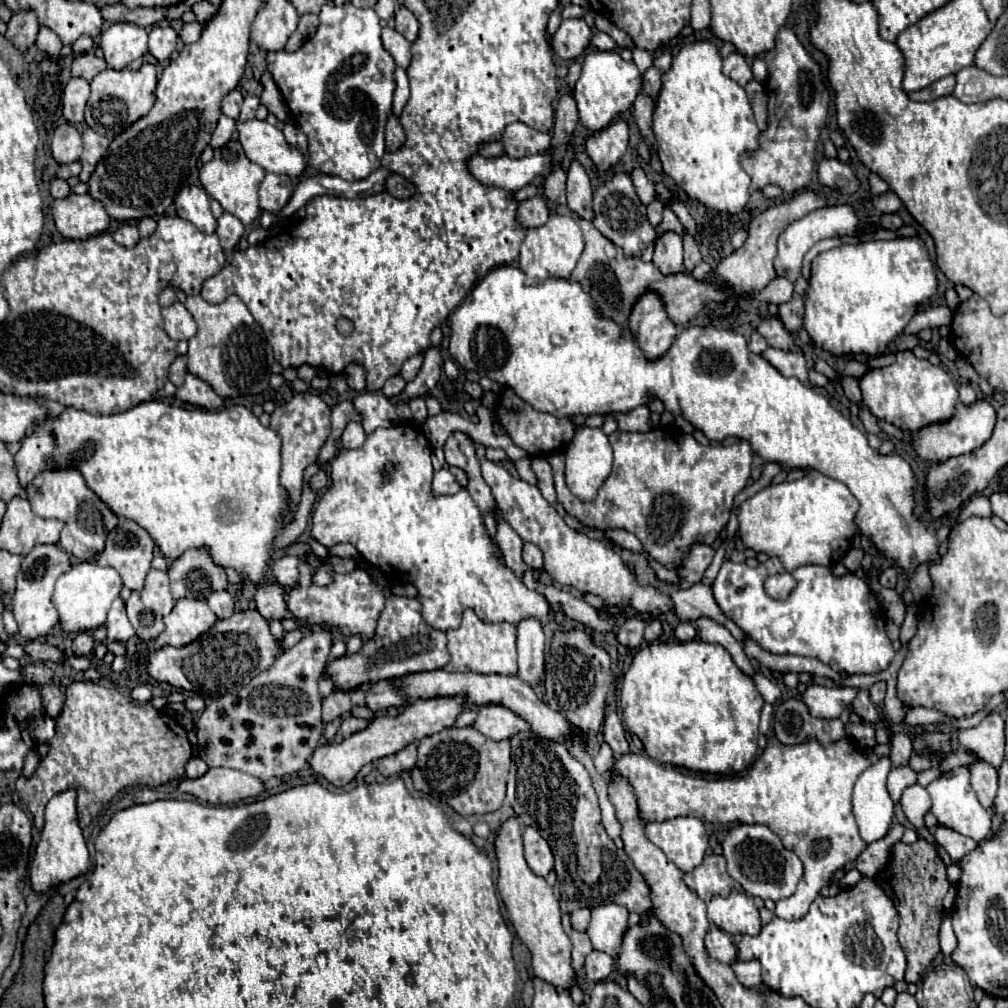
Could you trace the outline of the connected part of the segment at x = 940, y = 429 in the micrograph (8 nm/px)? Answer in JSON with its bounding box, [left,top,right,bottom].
[909,398,997,462]

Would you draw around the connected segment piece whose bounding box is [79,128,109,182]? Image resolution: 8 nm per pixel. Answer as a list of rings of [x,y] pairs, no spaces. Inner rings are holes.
[[[87,128],[83,132],[83,142],[85,142],[85,150],[81,156],[80,162],[83,164],[83,170],[79,174],[79,182],[87,182],[95,164],[101,160],[101,156],[107,152],[109,140],[101,134],[97,134],[93,128]]]

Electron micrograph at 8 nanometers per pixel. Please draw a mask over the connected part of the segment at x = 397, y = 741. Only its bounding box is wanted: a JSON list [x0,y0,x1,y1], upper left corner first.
[309,696,465,788]

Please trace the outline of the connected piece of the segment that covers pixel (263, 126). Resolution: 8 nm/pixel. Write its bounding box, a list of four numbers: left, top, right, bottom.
[235,120,305,176]

